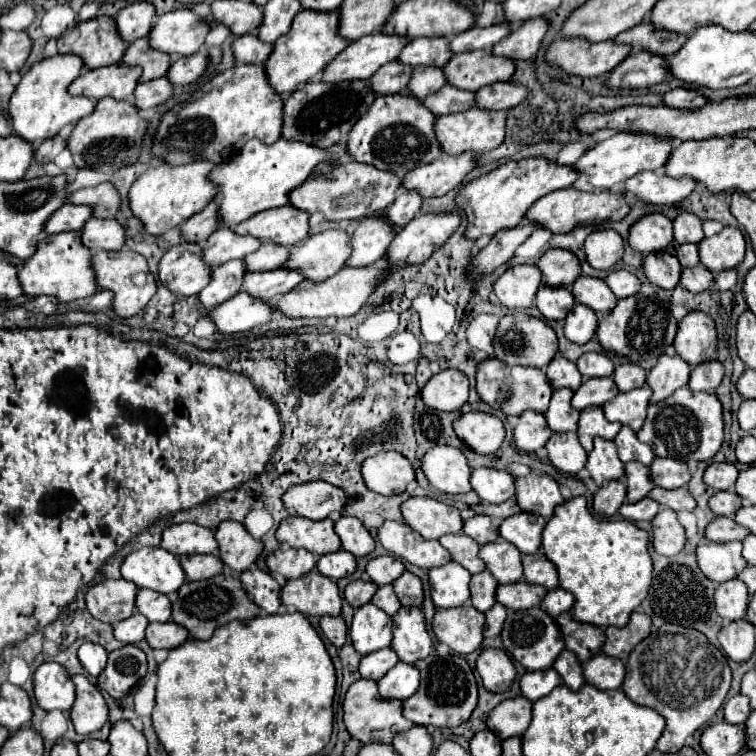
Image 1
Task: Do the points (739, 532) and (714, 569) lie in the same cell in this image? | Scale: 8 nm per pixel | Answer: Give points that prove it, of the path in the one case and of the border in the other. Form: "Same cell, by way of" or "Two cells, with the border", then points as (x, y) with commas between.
Two cells, with the border (705, 539), (717, 543), (728, 543), (729, 541), (736, 540), (742, 542)

